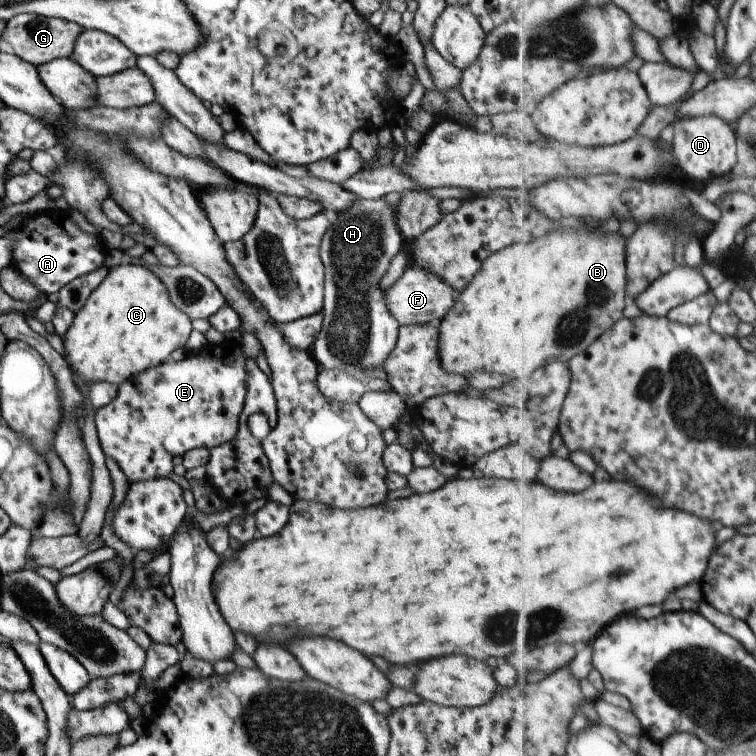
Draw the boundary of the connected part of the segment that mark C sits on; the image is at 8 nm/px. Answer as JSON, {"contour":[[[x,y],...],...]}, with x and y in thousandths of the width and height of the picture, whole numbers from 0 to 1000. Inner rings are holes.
{"contour":[[[184,349],[155,351],[144,356],[143,365],[101,413],[95,431],[82,444],[82,455],[87,463],[85,474],[93,489],[101,492],[101,497],[106,497],[111,508],[118,511],[124,505],[143,505],[159,511],[177,495],[217,481],[230,463],[243,460],[254,438],[253,421],[230,405],[220,377],[206,362]]]}

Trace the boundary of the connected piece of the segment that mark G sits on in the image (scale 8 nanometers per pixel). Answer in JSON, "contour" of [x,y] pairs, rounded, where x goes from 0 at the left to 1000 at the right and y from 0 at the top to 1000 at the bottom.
{"contour":[[[29,17],[9,28],[3,50],[13,57],[19,69],[45,87],[61,85],[75,77],[90,77],[98,69],[98,60],[110,37],[98,29],[74,22]]]}

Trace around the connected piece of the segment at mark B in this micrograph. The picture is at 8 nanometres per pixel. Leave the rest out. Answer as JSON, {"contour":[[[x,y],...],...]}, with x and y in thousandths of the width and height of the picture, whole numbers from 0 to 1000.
{"contour":[[[738,304],[733,310],[717,312],[706,320],[676,323],[672,328],[665,328],[653,336],[649,336],[635,353],[624,373],[607,389],[601,399],[601,405],[590,413],[590,418],[578,427],[579,435],[579,474],[582,481],[595,492],[595,495],[607,495],[608,497],[619,497],[622,492],[630,489],[640,489],[640,492],[655,492],[664,495],[669,503],[687,503],[689,507],[712,505],[710,493],[716,487],[724,485],[731,479],[746,478],[754,479],[762,468],[775,466],[788,450],[810,437],[820,423],[825,422],[825,409],[833,402],[832,384],[832,344],[829,337],[829,317],[823,308],[796,307],[796,304],[772,307],[771,304],[759,304],[757,307],[746,307]]]}

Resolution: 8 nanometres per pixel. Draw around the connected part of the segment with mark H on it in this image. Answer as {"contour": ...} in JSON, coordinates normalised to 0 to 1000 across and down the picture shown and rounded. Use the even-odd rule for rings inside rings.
{"contour":[[[505,263],[471,265],[460,278],[437,284],[435,291],[437,302],[423,324],[430,352],[429,421],[410,467],[423,489],[440,484],[480,501],[481,489],[508,484],[524,460],[529,431],[511,407],[503,370],[534,317],[524,299],[522,279]]]}

